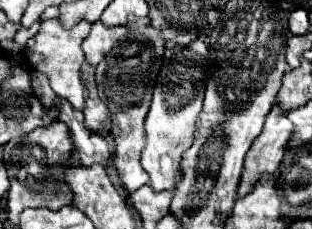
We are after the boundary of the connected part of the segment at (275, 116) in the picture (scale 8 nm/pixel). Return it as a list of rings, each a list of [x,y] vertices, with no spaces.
[[[274,107],[266,117],[262,133],[254,139],[244,159],[244,175],[240,177],[238,197],[244,197],[248,191],[252,191],[262,175],[274,175],[278,171],[292,129],[294,125],[286,113],[280,107]]]

